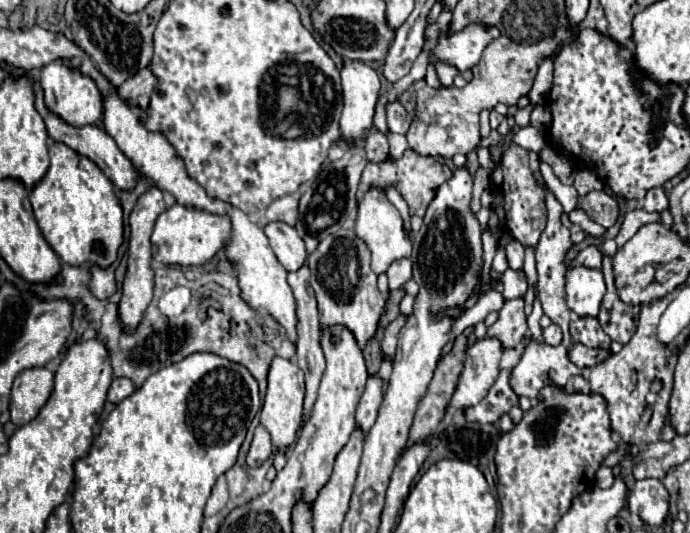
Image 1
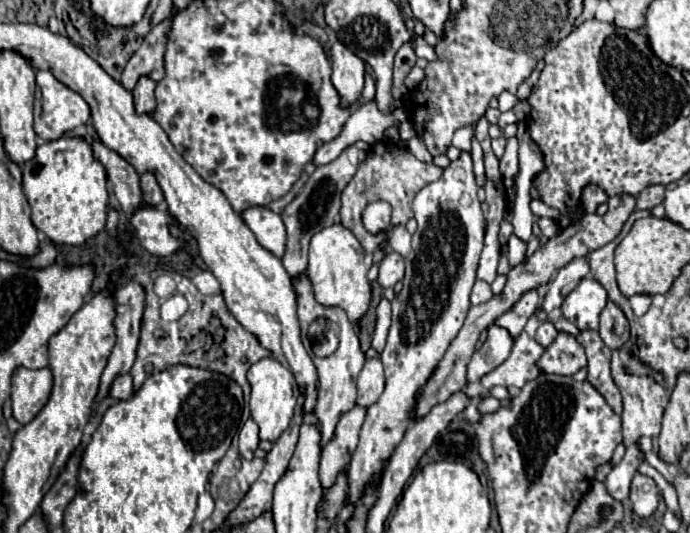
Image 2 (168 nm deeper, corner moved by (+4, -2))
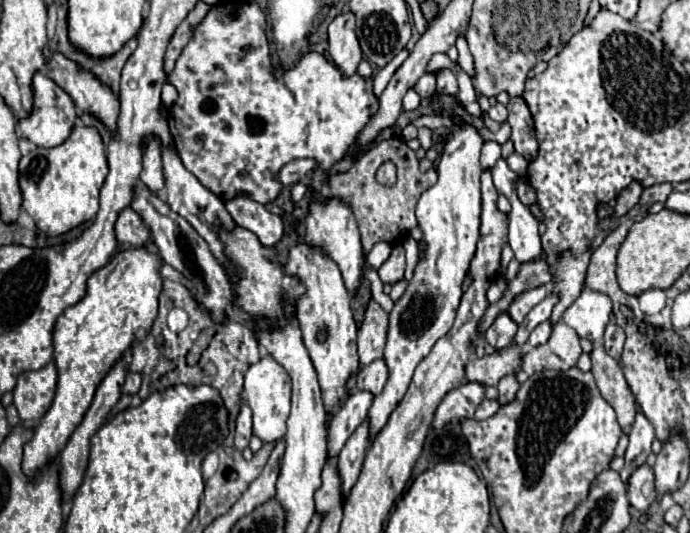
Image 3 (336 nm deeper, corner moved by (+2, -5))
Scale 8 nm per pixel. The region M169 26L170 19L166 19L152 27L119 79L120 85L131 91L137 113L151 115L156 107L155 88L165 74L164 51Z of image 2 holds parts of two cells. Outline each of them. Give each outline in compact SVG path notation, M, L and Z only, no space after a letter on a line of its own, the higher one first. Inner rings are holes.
M166 19L153 26L151 31L144 36L143 43L132 55L119 79L124 89L134 91L141 77L149 77L156 84L162 80L165 74L164 51L167 46L169 26L170 19Z
M141 77L134 87L132 96L137 113L151 115L156 107L155 101L156 82L149 77Z

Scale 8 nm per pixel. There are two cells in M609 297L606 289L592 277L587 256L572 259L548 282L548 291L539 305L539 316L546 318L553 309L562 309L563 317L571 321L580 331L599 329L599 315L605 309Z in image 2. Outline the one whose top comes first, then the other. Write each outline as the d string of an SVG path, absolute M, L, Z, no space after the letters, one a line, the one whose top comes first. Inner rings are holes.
M587 256L572 259L561 267L560 271L548 282L548 291L539 305L539 316L546 318L550 311L560 308L566 295L576 288L576 284L583 277L589 274L591 274L591 270Z
M592 274L583 277L576 288L564 298L561 309L563 317L580 331L599 329L599 315L605 309L609 297L606 289Z

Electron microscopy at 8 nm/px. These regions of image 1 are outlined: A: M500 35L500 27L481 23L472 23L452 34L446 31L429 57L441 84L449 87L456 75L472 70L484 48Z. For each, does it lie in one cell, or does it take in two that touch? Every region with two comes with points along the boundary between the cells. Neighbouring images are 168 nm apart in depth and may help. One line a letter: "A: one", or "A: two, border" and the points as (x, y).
A: two, border (431, 56), (453, 65), (460, 72)

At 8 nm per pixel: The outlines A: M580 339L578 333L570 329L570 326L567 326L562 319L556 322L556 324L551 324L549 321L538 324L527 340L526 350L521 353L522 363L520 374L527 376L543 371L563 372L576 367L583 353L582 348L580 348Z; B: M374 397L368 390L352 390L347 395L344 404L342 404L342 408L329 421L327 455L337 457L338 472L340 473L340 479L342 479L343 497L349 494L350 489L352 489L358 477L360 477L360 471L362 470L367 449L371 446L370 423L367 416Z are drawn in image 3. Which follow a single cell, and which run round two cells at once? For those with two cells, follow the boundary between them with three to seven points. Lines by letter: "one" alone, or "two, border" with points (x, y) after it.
A: two, border (553, 324), (549, 336), (543, 343), (532, 348), (526, 348)
B: two, border (366, 419), (345, 440), (337, 457)

